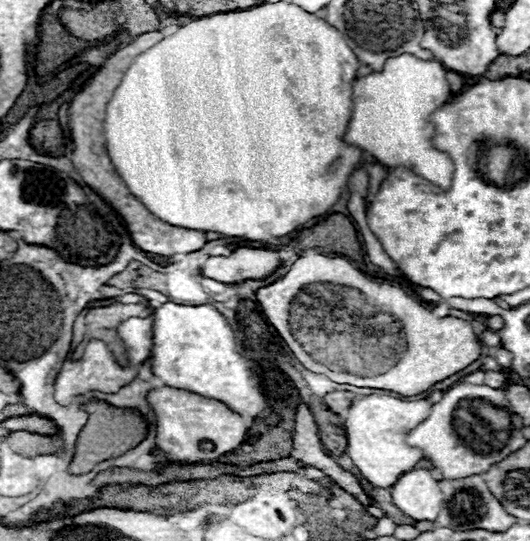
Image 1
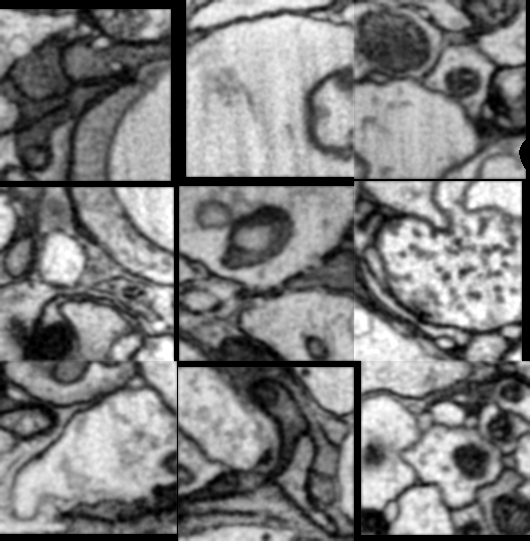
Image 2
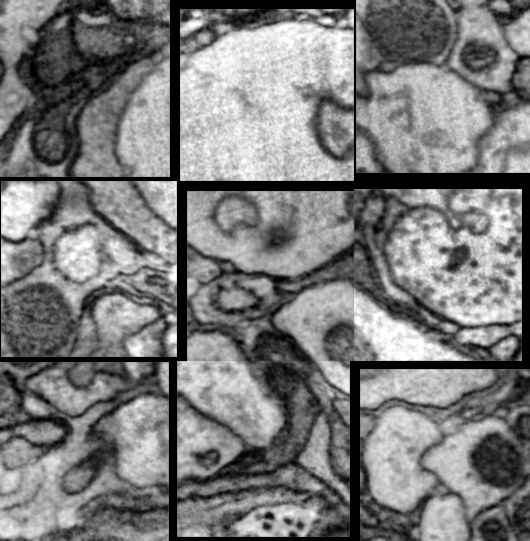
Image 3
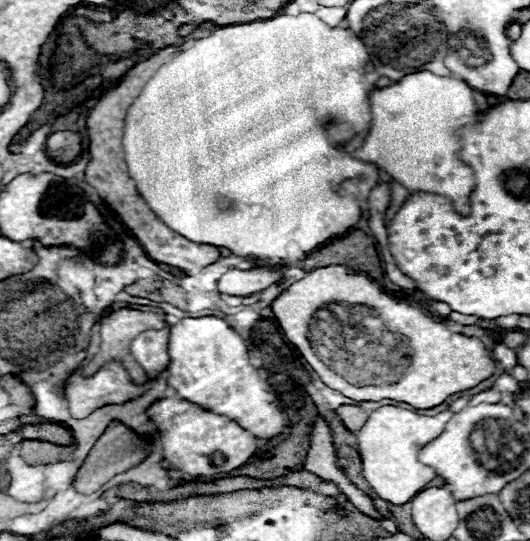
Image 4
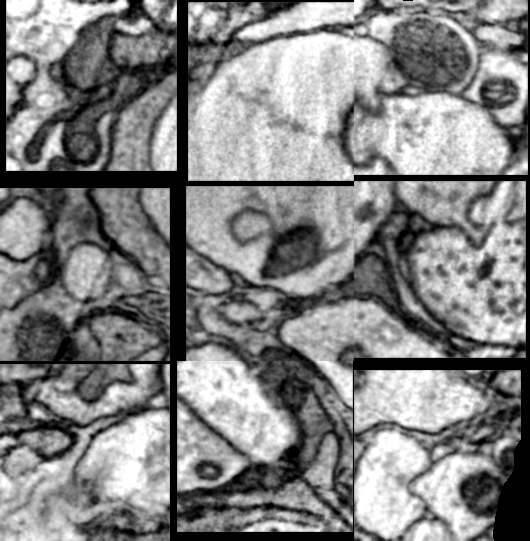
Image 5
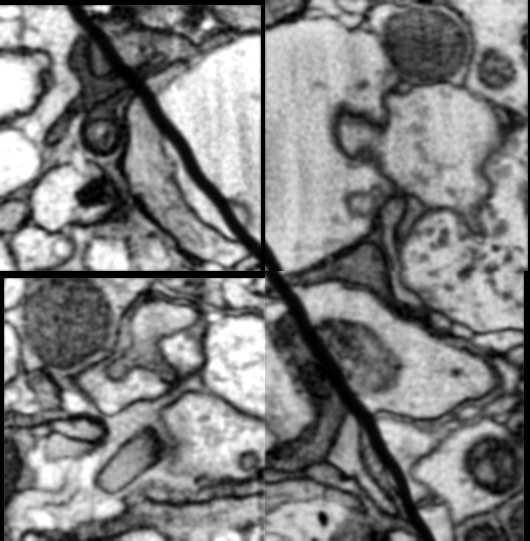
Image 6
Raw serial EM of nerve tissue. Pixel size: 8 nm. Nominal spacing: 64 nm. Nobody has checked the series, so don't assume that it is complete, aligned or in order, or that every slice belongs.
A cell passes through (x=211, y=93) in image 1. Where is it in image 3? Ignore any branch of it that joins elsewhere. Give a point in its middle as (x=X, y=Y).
(x=240, y=121)

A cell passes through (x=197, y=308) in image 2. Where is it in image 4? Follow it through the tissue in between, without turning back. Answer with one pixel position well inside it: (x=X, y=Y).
(x=240, y=284)

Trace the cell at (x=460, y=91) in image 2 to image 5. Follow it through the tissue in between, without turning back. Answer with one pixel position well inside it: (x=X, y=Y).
(x=503, y=86)

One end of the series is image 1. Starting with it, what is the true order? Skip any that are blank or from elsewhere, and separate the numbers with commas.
1, 4, 6, 3, 5, 2

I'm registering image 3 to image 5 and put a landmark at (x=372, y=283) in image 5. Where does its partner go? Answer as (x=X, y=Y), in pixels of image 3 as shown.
(x=354, y=272)

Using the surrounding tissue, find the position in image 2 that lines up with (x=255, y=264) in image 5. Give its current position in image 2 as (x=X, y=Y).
(x=217, y=252)

